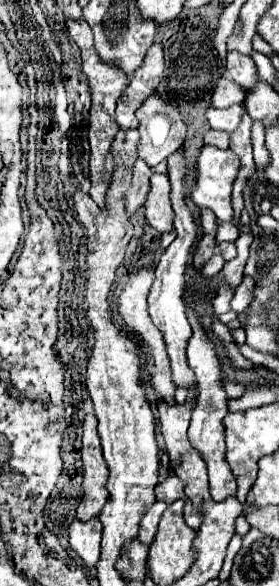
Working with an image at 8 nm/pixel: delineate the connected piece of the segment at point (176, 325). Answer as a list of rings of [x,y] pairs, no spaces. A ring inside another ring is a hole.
[[[181,147],[179,151],[175,151],[169,159],[169,179],[171,179],[171,203],[173,203],[173,211],[175,211],[175,231],[177,231],[177,237],[175,241],[165,249],[159,265],[157,265],[157,271],[155,271],[155,283],[151,287],[151,293],[149,293],[149,315],[153,319],[153,323],[157,325],[157,329],[163,333],[165,337],[165,343],[167,343],[167,353],[169,353],[169,359],[171,359],[171,369],[173,369],[173,379],[179,387],[191,387],[195,385],[193,381],[193,371],[189,369],[187,365],[187,357],[185,357],[185,347],[187,347],[187,341],[191,337],[191,325],[185,317],[185,307],[183,307],[183,291],[185,291],[185,269],[187,269],[187,259],[189,259],[189,253],[191,253],[191,247],[197,239],[197,225],[195,225],[195,219],[193,219],[193,213],[191,209],[187,207],[187,201],[185,201],[185,175],[187,175],[187,159],[185,159],[185,149]]]

